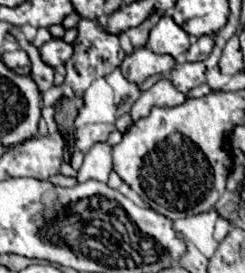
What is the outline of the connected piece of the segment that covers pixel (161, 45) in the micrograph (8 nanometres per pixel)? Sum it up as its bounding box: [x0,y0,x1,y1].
[147,16,191,58]

